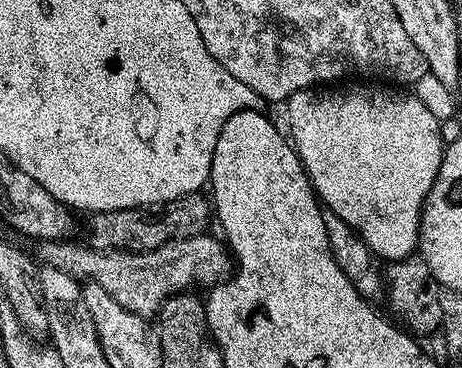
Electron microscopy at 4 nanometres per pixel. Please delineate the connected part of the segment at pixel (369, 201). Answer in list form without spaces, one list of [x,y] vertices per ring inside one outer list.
[[[358,81],[355,83],[358,83],[355,87],[322,85],[317,89],[307,89],[292,93],[290,98],[285,100],[284,103],[284,108],[286,107],[286,123],[290,126],[288,135],[292,140],[294,150],[297,151],[300,157],[302,168],[306,171],[310,183],[314,186],[315,195],[325,205],[325,208],[332,213],[336,213],[348,226],[353,227],[357,235],[370,246],[371,252],[379,260],[388,259],[387,261],[397,261],[408,259],[419,250],[420,232],[422,229],[422,207],[426,204],[428,193],[436,181],[436,173],[440,173],[444,150],[440,120],[432,117],[432,112],[425,107],[424,101],[420,101],[417,95],[411,93],[409,90],[399,89],[394,85],[379,85],[374,81]]]

